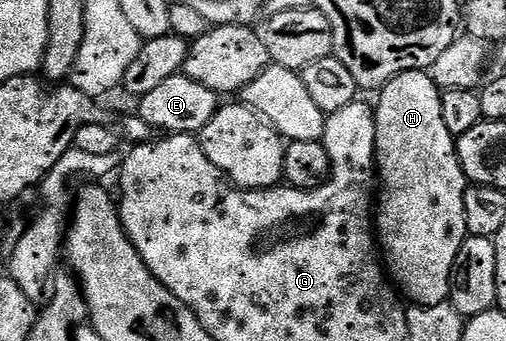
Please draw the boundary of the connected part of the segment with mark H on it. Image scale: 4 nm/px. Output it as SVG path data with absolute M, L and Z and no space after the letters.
M416 69L410 73L400 73L394 81L390 81L384 89L380 90L381 102L376 102L375 112L377 115L377 160L375 162L376 172L379 174L379 181L385 184L385 194L379 197L379 212L375 217L375 237L379 242L380 252L383 254L383 265L391 278L392 284L402 294L409 293L414 306L433 305L444 302L449 295L449 276L451 267L455 263L455 255L459 255L459 247L464 243L467 236L465 232L465 216L463 215L463 195L467 188L465 172L457 158L457 142L447 131L443 123L443 107L441 106L442 90L438 89L428 72Z

